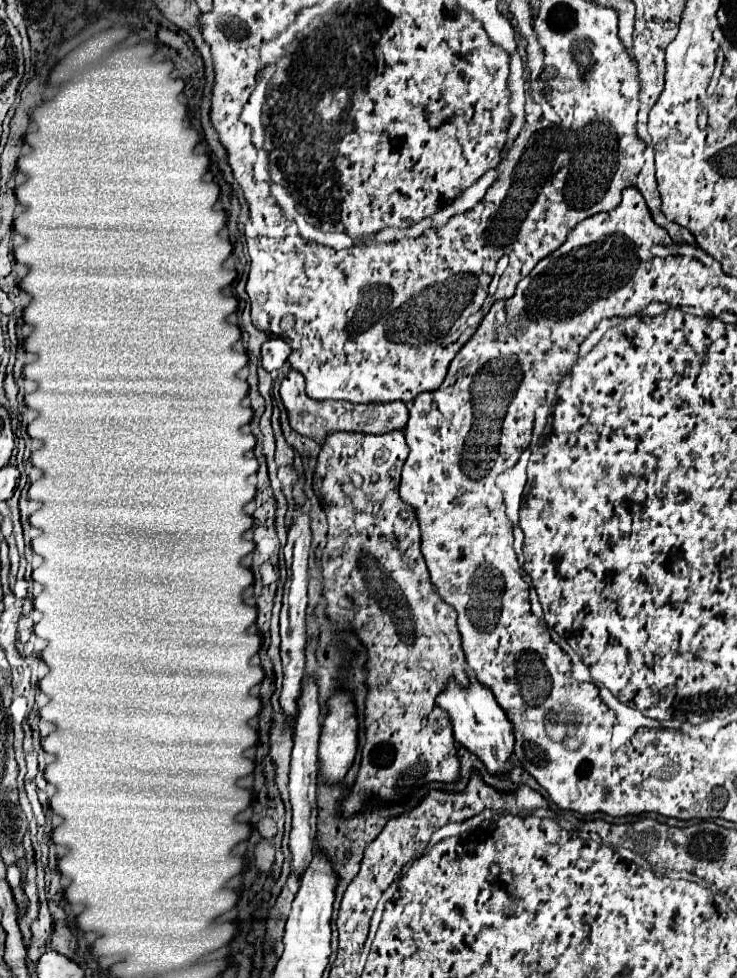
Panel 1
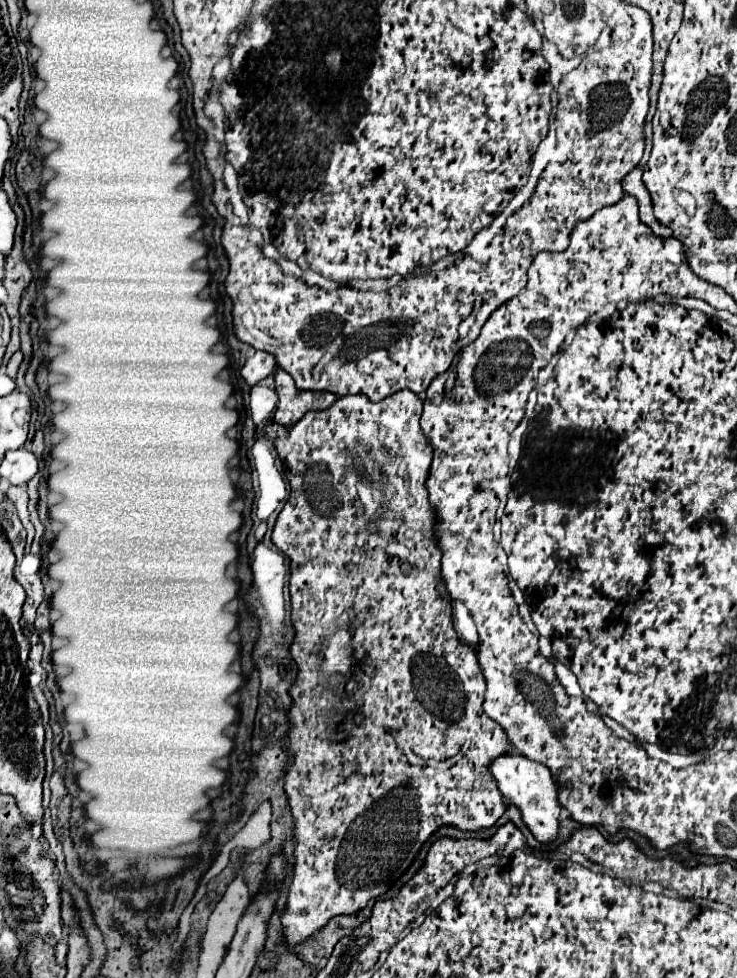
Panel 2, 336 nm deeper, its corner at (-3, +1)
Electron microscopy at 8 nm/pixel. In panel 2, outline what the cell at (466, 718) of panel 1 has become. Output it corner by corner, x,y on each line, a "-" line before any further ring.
507,755
507,757
497,757
495,765
491,765
491,773
503,797
521,811
521,817
529,827
529,831
533,833
533,837
539,843
553,843
559,833
561,805
557,799
557,785
551,777
551,771
545,765
535,763
523,755

